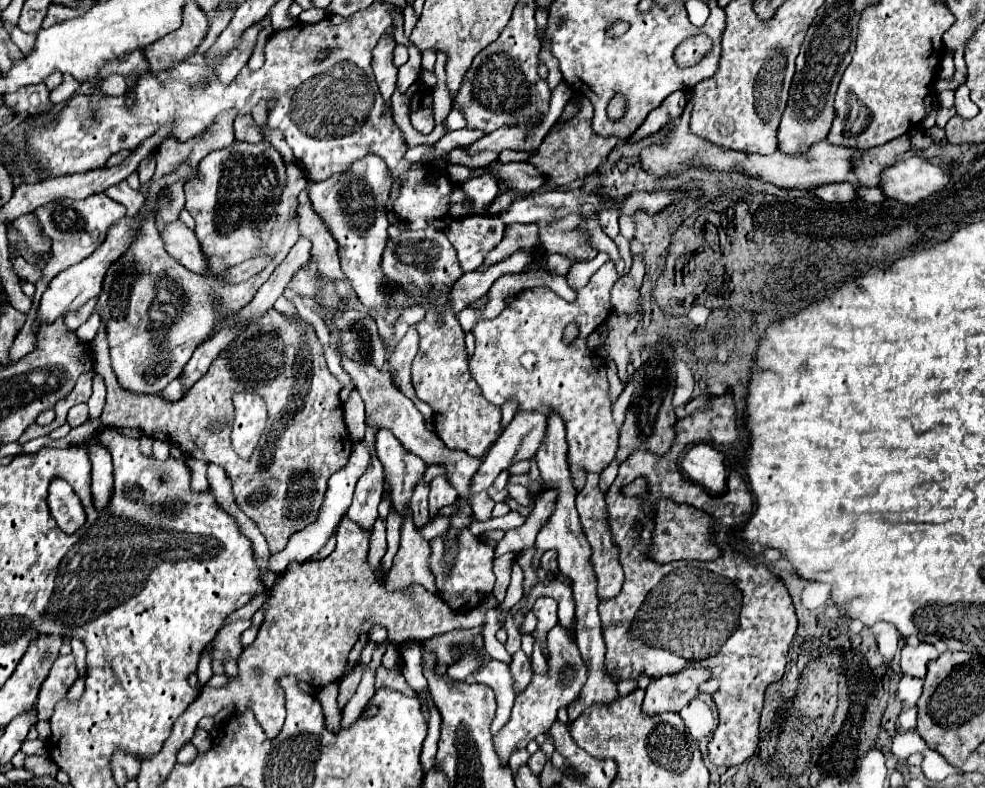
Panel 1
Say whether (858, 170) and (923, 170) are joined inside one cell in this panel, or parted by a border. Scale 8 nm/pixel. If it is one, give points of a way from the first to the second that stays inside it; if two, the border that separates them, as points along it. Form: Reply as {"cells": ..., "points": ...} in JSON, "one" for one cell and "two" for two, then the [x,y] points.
{"cells":"two","points":[[878,187],[881,171],[894,165],[901,158],[901,155],[911,153]]}

